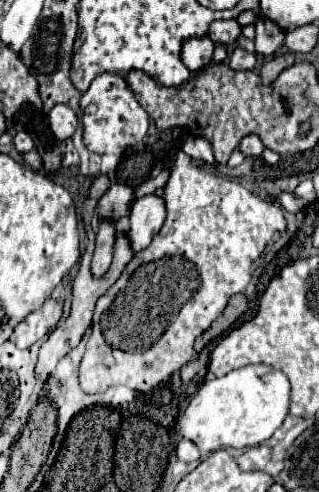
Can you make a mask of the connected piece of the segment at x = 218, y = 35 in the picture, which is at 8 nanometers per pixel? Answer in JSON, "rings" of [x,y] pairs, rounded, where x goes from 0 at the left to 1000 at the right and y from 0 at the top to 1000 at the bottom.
{"rings":[[[737,39],[668,43],[649,67],[649,75],[680,91],[724,91],[749,79],[749,71],[755,71],[755,51]]]}

